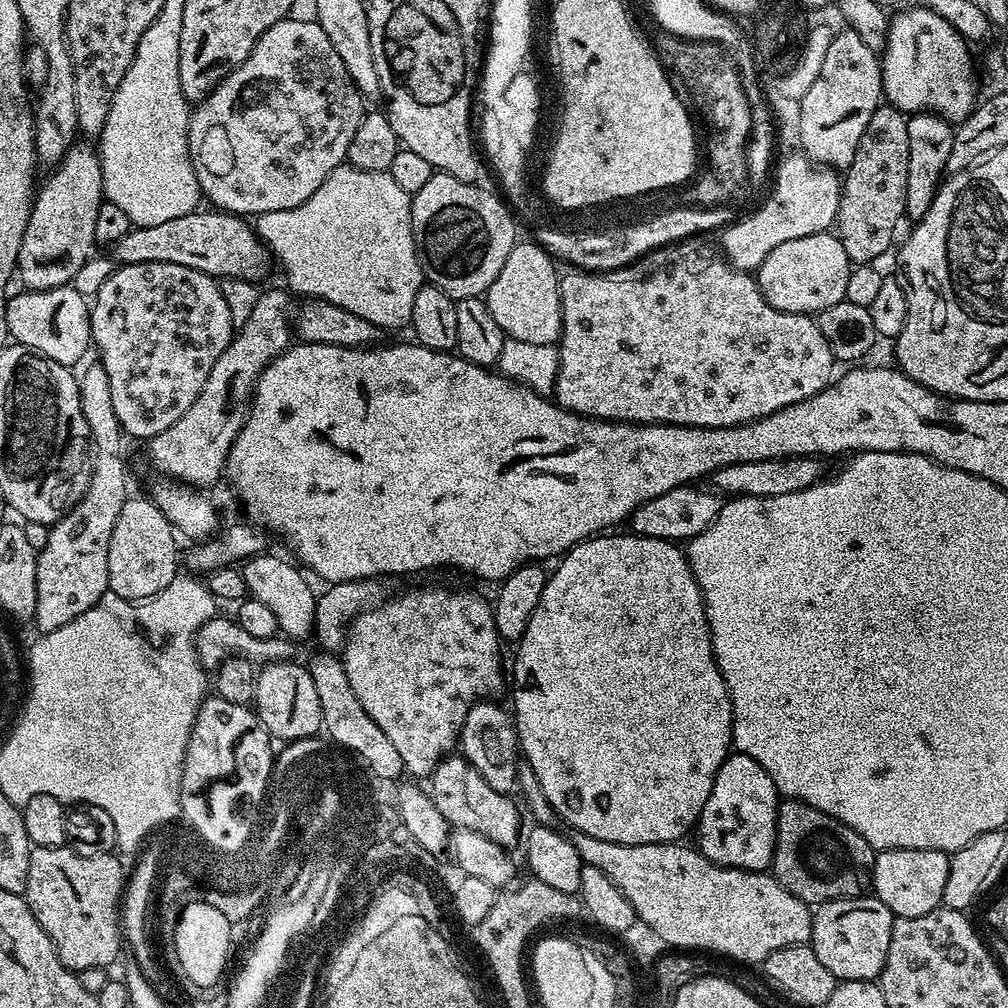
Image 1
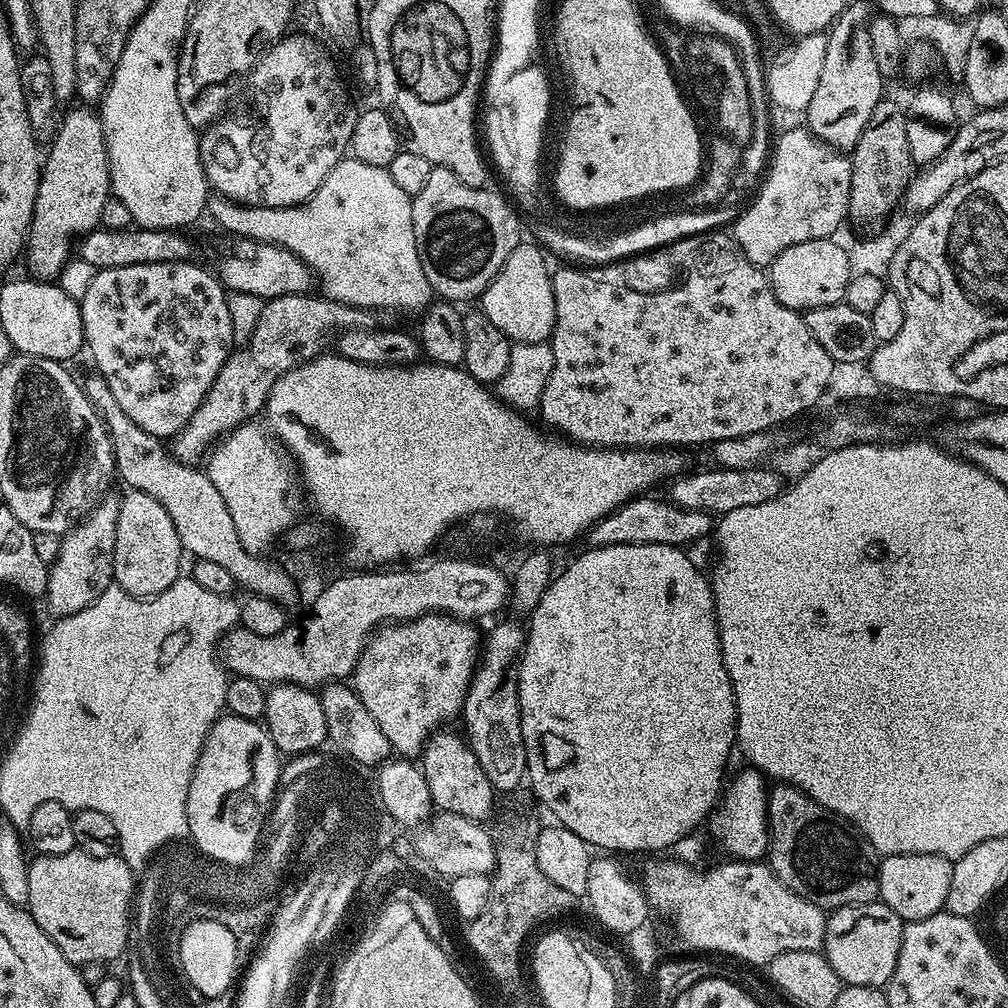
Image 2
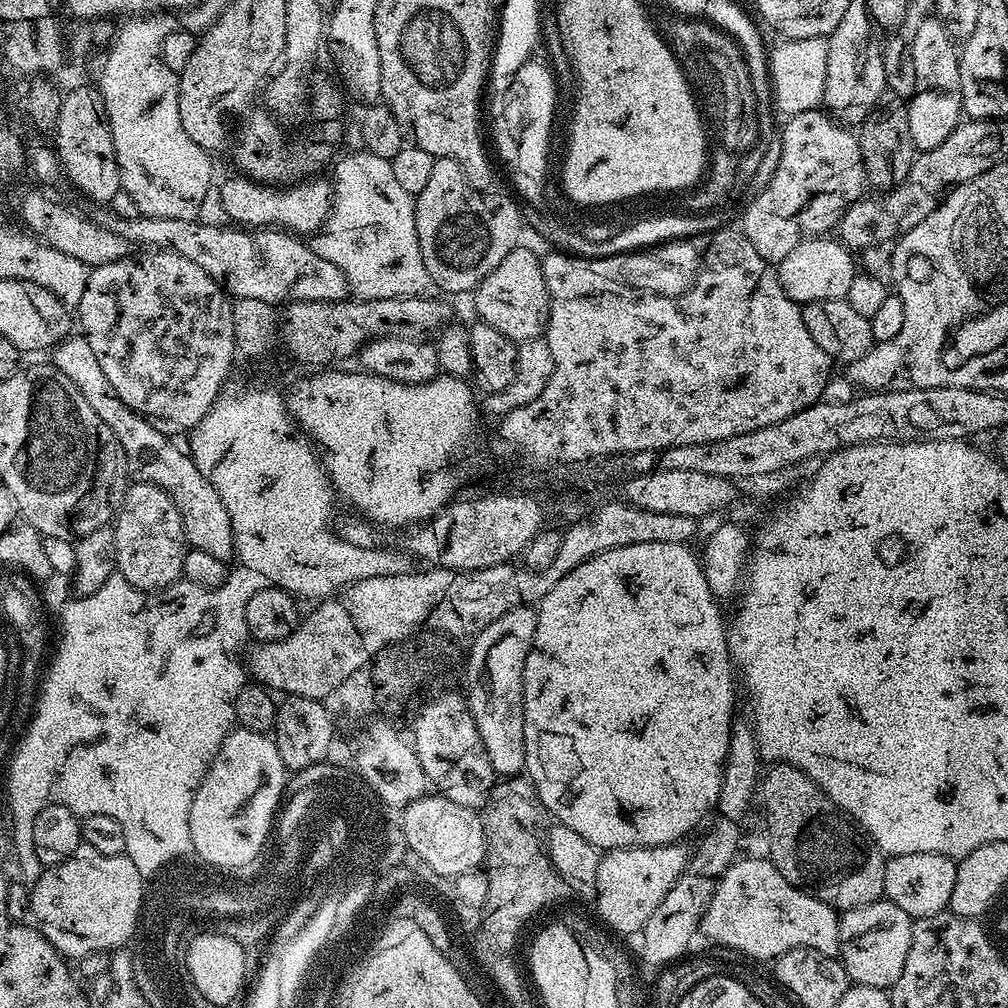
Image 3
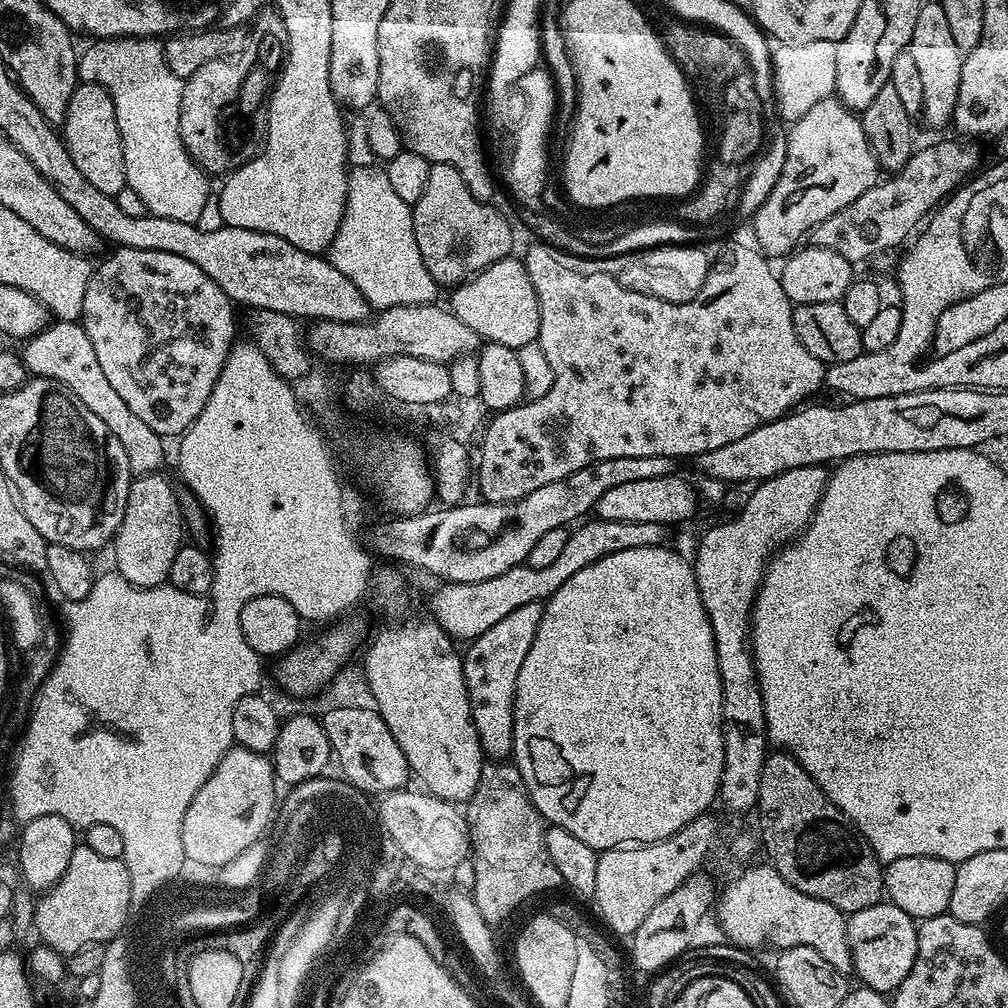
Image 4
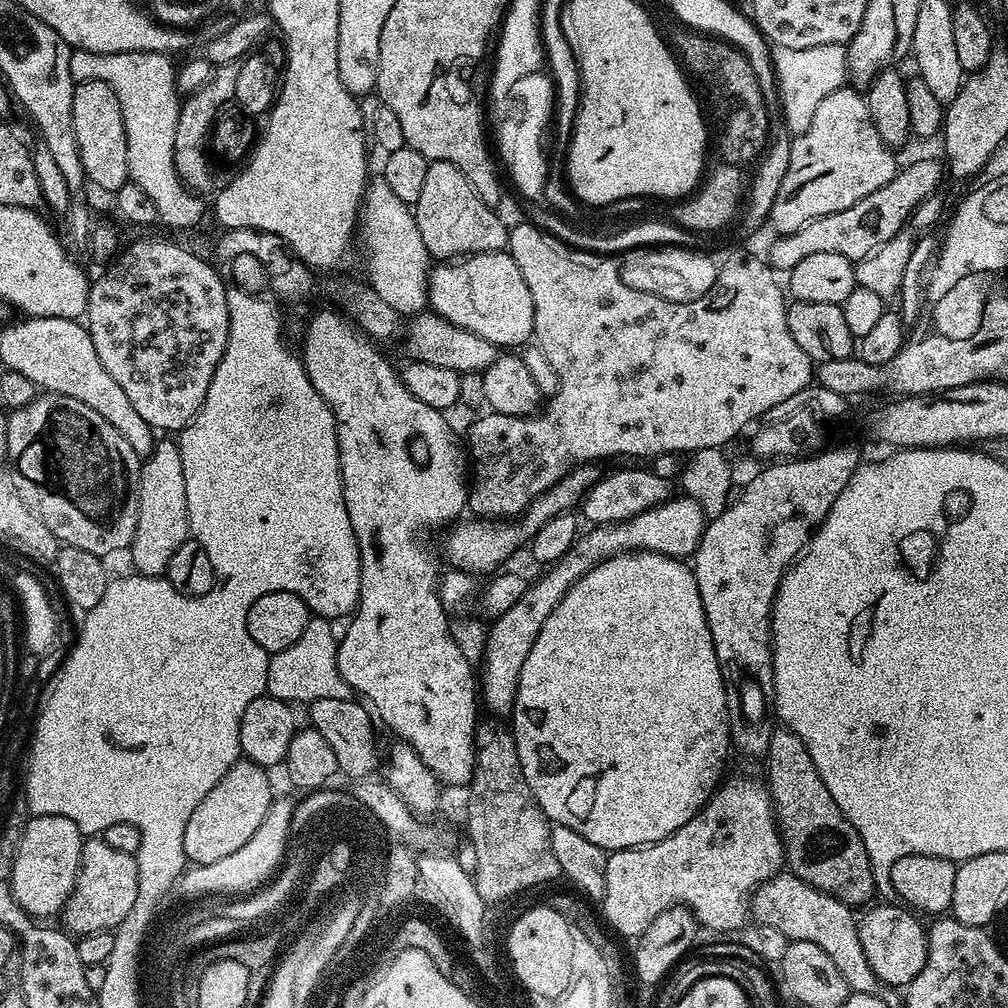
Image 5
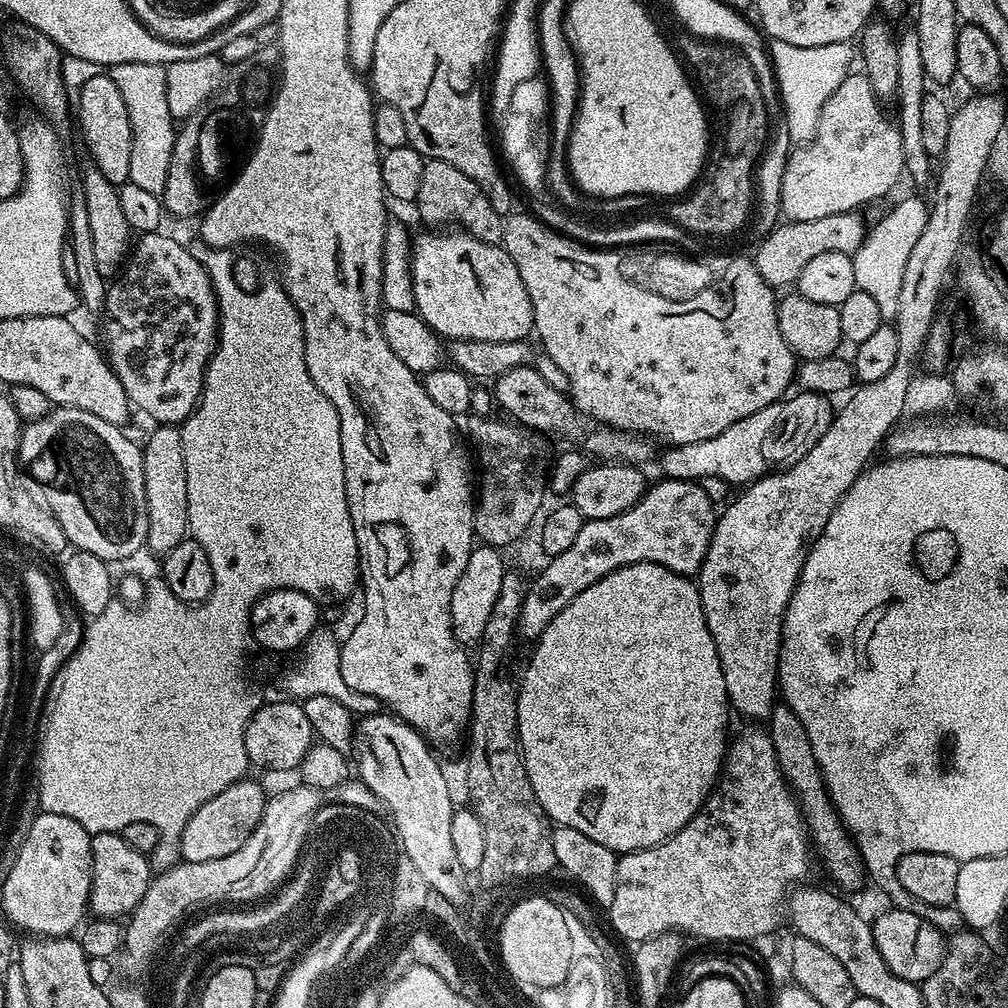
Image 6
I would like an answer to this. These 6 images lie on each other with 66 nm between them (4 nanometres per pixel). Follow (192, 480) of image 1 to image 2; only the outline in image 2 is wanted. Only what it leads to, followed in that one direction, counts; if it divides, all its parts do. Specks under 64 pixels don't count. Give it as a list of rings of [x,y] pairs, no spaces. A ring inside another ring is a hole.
[[[286,294],[267,301],[263,307],[248,345],[233,351],[210,386],[202,406],[198,406],[190,422],[171,441],[172,455],[183,464],[203,461],[213,445],[241,424],[249,423],[255,417],[252,415],[267,405],[270,390],[282,374],[321,355],[337,334],[351,328],[367,328],[370,324],[369,309],[329,300],[323,294]]]

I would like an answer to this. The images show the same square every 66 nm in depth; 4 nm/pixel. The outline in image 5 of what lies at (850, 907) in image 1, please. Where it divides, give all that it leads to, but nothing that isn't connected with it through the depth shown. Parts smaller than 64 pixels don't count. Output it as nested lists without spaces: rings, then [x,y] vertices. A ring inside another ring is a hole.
[[[892,904],[869,907],[869,912],[865,916],[861,915],[858,920],[858,938],[862,938],[862,951],[866,954],[866,962],[870,962],[870,970],[874,970],[881,985],[897,990],[903,989],[914,978],[918,978],[918,970],[926,966],[928,949],[925,925],[920,925],[915,920],[917,917],[907,907],[899,907],[895,908]]]

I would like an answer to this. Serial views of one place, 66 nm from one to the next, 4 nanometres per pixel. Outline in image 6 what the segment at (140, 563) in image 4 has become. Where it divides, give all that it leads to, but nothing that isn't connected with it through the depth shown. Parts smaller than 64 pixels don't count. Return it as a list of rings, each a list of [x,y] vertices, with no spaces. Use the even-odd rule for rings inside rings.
[[[175,424],[153,427],[148,441],[143,441],[146,510],[148,511],[147,551],[167,554],[189,535],[188,503],[186,502],[186,458],[182,454],[182,434]]]

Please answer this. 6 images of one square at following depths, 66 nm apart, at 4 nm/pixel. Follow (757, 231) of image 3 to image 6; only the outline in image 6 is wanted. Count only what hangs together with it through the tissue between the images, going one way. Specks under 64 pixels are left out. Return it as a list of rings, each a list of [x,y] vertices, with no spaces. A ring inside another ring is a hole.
[[[849,74],[826,98],[822,114],[818,118],[818,130],[806,145],[797,147],[788,159],[781,186],[781,213],[788,220],[810,222],[814,218],[827,218],[830,214],[857,211],[859,204],[880,200],[905,175],[904,151],[900,129],[893,117],[884,113],[885,105],[870,86],[867,76]]]

